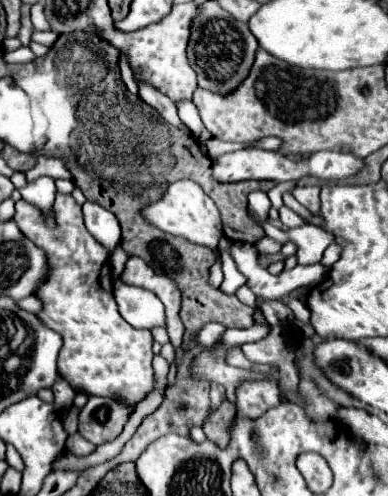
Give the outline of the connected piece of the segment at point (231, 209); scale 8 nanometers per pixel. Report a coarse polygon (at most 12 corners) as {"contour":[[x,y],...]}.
{"contour":[[273,180],[227,184],[213,198],[231,242],[261,240],[265,232],[247,213],[247,194],[269,192]]}

